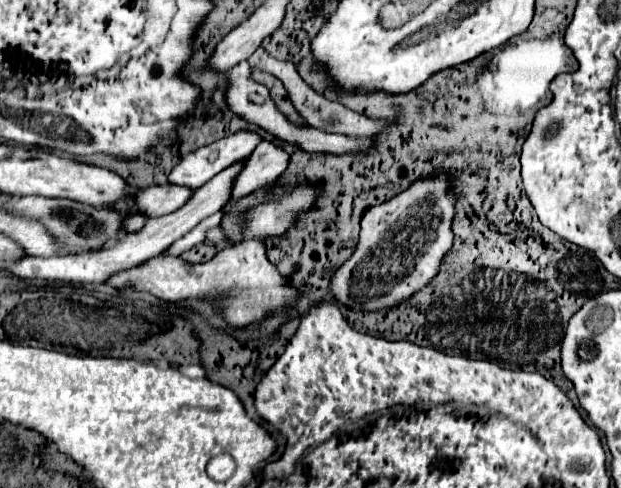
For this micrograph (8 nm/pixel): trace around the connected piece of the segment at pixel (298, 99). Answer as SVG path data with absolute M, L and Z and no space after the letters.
M259 47L247 61L249 61L251 67L261 69L261 71L265 71L265 73L271 73L271 75L275 75L277 79L283 81L283 85L287 87L289 97L291 97L295 109L301 113L301 117L303 117L311 127L321 129L321 131L325 131L325 133L343 133L343 135L349 135L349 137L369 137L369 135L379 133L379 131L383 129L383 123L381 123L381 121L371 121L371 119L367 119L367 117L363 117L363 115L353 113L351 109L343 107L341 103L333 103L333 101L327 101L325 97L321 97L317 91L313 91L313 89L299 77L299 73L295 71L295 65L293 65L293 63L279 61L279 59L271 57L269 53L265 53L261 47Z

